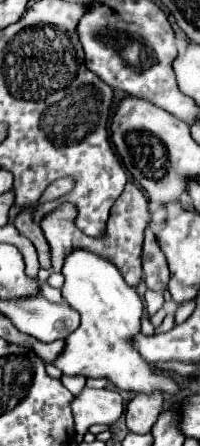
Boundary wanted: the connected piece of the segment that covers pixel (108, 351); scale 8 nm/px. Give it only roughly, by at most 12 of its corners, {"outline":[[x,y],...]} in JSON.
{"outline":[[85,249],[63,265],[80,314],[65,375],[133,393],[177,395],[139,355],[143,301],[117,267]]}

